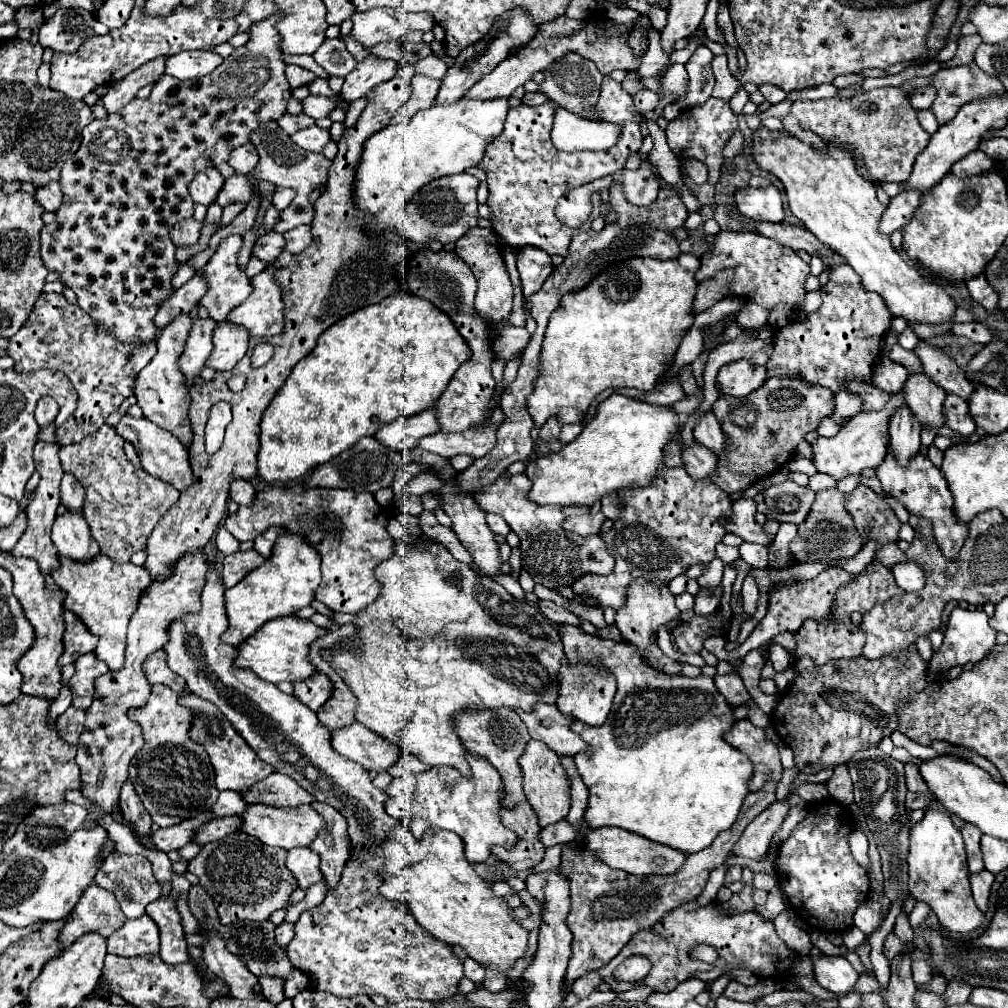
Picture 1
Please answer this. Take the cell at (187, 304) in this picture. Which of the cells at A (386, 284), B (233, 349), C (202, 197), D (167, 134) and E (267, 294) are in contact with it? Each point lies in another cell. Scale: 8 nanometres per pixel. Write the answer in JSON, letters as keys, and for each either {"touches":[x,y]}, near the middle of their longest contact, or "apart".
{"A":"apart","B":"apart","C":"apart","D":{"touches":[157,311]},"E":"apart"}

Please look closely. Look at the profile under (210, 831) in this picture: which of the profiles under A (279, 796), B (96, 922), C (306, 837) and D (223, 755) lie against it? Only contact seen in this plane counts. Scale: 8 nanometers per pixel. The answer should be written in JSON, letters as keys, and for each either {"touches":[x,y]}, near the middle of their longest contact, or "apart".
{"A":"apart","B":"apart","C":{"touches":[241,821]},"D":"apart"}

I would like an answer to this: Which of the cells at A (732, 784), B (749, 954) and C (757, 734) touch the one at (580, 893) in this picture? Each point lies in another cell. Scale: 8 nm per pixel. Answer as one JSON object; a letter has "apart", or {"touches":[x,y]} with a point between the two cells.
{"A":{"touches":[722,830]},"B":{"touches":[642,930]},"C":{"touches":[765,783]}}

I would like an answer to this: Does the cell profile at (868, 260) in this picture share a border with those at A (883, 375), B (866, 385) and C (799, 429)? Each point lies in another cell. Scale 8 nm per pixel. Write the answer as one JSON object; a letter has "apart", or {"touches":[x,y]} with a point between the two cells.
{"A":"apart","B":{"touches":[870,291]},"C":"apart"}

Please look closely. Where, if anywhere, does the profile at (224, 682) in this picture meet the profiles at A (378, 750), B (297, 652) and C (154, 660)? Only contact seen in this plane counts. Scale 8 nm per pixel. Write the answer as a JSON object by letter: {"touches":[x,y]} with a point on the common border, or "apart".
{"A":{"touches":[347,757]},"B":{"touches":[251,670]},"C":{"touches":[172,670]}}

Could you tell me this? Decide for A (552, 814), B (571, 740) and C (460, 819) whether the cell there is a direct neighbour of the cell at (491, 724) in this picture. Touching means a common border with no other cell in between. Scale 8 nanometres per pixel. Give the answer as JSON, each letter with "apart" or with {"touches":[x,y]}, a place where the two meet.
{"A":{"touches":[521,770]},"B":{"touches":[524,723]},"C":{"touches":[494,769]}}

